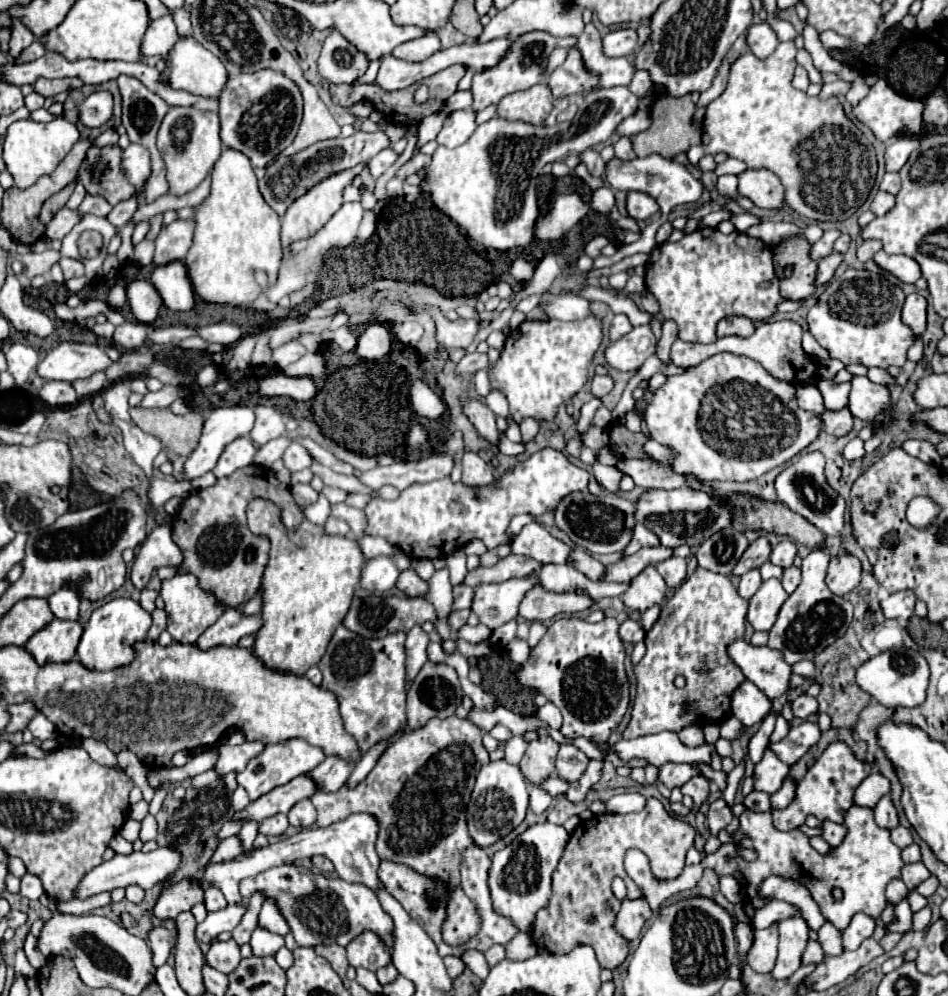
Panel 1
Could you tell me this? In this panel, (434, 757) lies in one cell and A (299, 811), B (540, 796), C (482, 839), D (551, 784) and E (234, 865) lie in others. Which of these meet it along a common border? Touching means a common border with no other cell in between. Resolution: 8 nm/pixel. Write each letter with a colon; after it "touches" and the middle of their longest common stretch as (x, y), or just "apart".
A: touches (315, 810)
B: apart
C: touches (469, 801)
D: apart
E: touches (355, 813)

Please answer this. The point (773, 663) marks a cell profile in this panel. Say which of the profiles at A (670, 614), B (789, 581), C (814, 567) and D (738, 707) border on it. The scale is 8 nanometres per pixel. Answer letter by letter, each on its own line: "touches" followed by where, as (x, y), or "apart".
A: touches (733, 659)
B: apart
C: touches (782, 654)
D: touches (758, 688)

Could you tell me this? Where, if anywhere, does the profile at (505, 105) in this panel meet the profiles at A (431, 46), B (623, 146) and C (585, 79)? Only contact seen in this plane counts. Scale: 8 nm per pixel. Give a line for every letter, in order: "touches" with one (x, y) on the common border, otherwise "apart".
A: apart
B: apart
C: touches (550, 88)

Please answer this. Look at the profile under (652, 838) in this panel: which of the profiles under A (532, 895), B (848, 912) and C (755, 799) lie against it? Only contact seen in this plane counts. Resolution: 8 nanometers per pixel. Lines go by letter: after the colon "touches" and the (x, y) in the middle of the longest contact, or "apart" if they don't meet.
A: touches (550, 883)
B: touches (648, 867)
C: apart

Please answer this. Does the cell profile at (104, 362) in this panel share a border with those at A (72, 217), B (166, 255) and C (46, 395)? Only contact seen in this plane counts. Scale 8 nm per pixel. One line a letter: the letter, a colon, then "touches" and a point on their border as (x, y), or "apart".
A: apart
B: apart
C: touches (56, 379)

